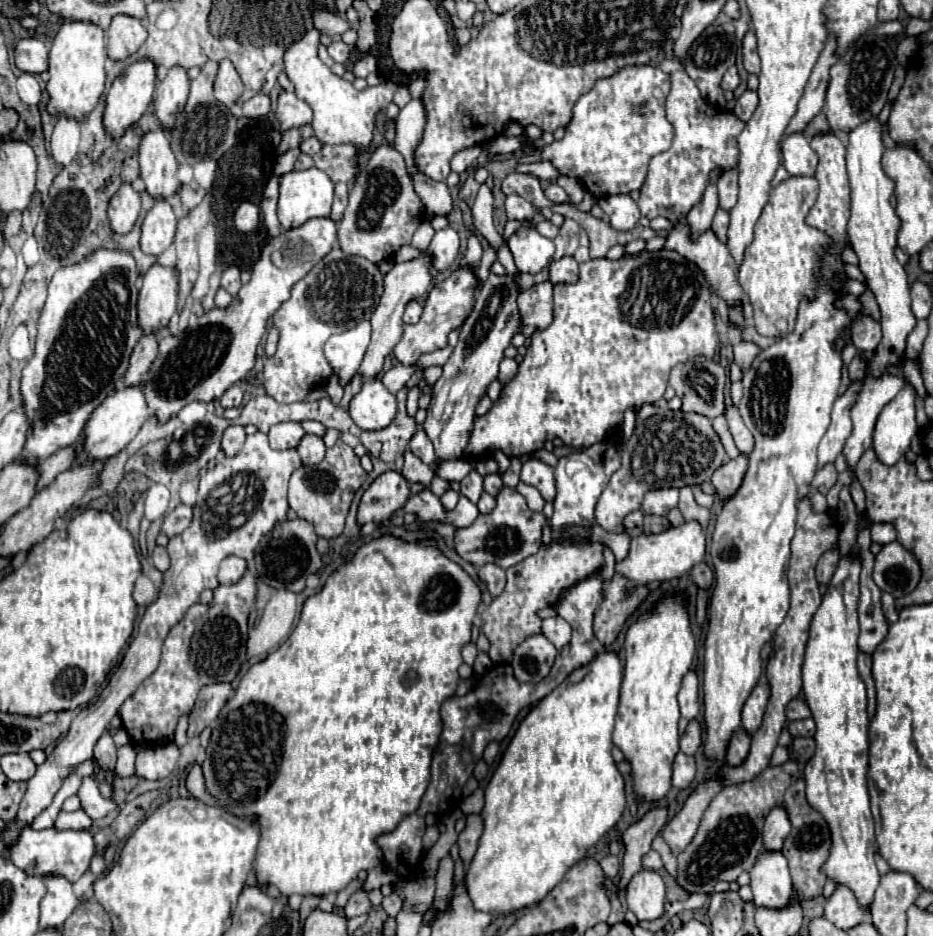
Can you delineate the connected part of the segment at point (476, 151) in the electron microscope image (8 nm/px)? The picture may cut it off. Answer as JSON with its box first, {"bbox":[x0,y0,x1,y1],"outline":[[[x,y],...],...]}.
{"bbox":[451,145,481,171],"outline":[[[475,145],[475,147],[469,147],[469,149],[463,149],[459,151],[453,159],[451,159],[451,169],[453,171],[467,171],[467,167],[473,165],[473,161],[481,155],[481,147]]]}

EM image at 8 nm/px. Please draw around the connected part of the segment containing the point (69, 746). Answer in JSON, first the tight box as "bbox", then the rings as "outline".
{"bbox":[1,431,301,849],"outline":[[[257,431],[245,439],[243,449],[235,457],[223,457],[215,463],[215,467],[207,469],[199,483],[199,499],[193,507],[193,521],[191,525],[177,537],[173,537],[167,545],[171,567],[165,571],[163,591],[159,591],[157,601],[153,601],[141,623],[135,641],[131,641],[121,665],[109,679],[107,687],[101,691],[95,703],[81,709],[79,715],[73,719],[71,729],[65,739],[51,751],[49,759],[37,767],[37,773],[27,781],[27,793],[19,805],[15,819],[7,821],[1,831],[1,843],[5,849],[15,845],[19,839],[19,831],[29,827],[31,821],[51,805],[53,795],[61,787],[63,779],[69,777],[79,763],[93,757],[93,747],[97,739],[103,735],[109,721],[119,713],[123,701],[135,693],[139,683],[147,679],[159,665],[161,645],[169,633],[169,629],[183,619],[191,605],[199,601],[203,589],[215,589],[217,583],[217,569],[221,559],[229,555],[243,557],[251,561],[255,557],[255,547],[263,539],[263,535],[271,533],[277,523],[287,521],[287,483],[295,469],[301,467],[301,459],[297,449],[275,451],[269,447],[267,435]]]}

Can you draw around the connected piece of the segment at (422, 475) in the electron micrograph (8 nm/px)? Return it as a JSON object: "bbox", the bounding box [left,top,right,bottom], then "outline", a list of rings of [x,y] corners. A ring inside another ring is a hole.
{"bbox":[401,449,433,487],"outline":[[[409,449],[405,451],[405,461],[403,461],[403,471],[401,471],[403,475],[405,475],[405,479],[409,481],[409,483],[415,483],[415,481],[419,481],[419,483],[423,483],[425,487],[429,487],[429,483],[431,483],[431,479],[433,479],[433,469],[429,467],[429,465],[425,465],[417,455],[413,455]]]}

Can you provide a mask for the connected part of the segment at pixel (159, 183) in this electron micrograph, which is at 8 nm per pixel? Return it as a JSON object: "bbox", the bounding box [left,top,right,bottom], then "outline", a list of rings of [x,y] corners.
{"bbox":[139,129,179,199],"outline":[[[163,129],[149,131],[139,147],[141,179],[147,185],[147,193],[153,199],[171,199],[179,191],[175,179],[177,159],[169,147],[169,135]]]}

